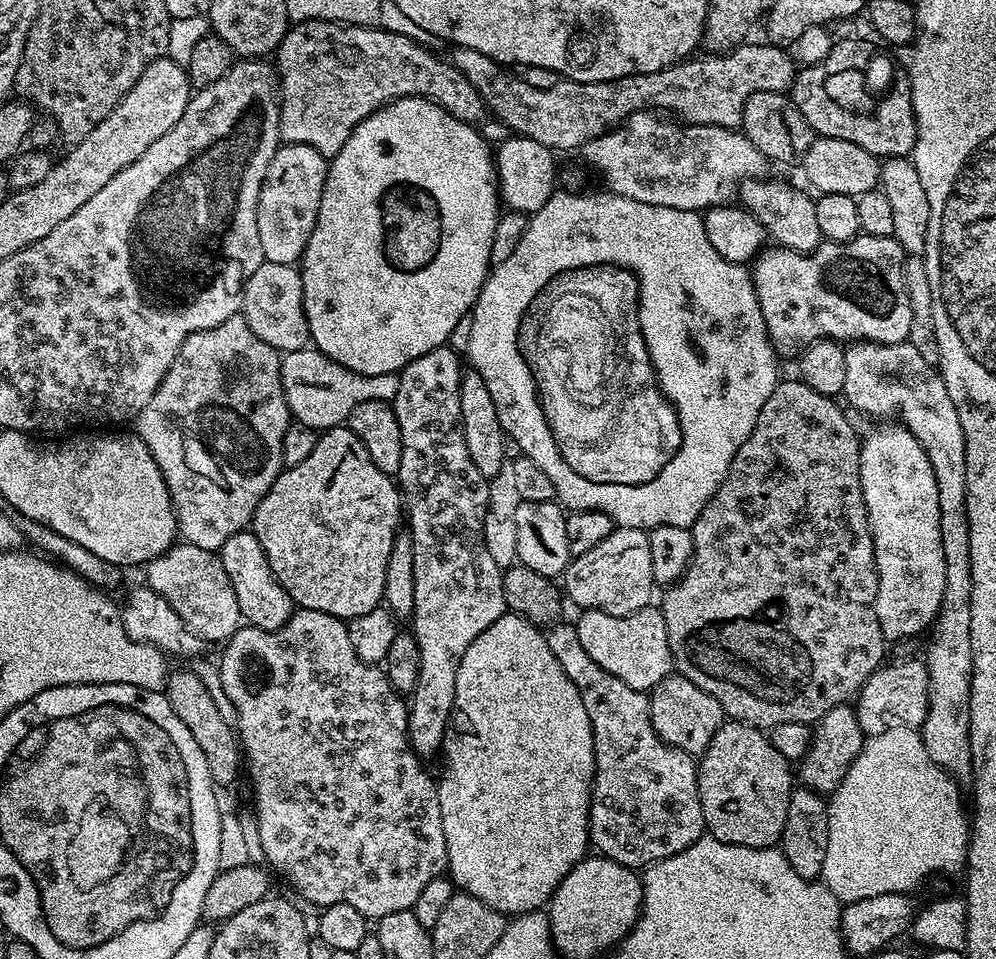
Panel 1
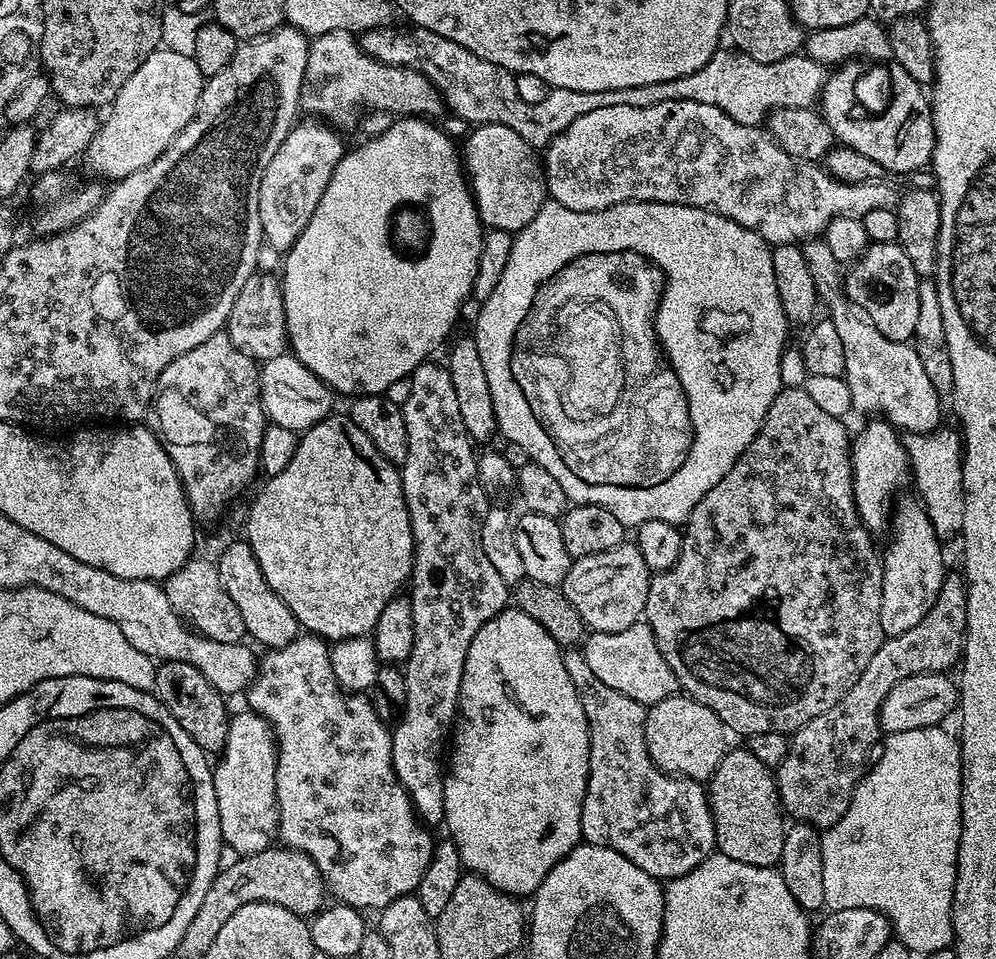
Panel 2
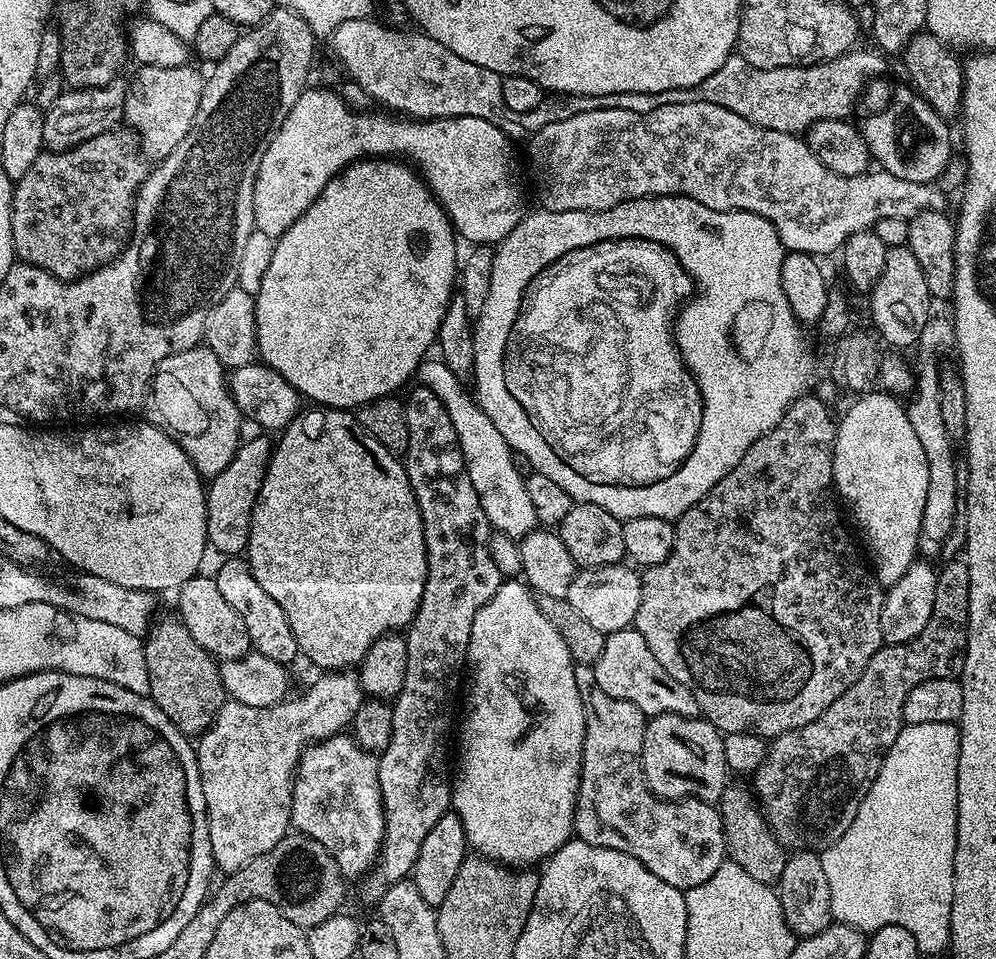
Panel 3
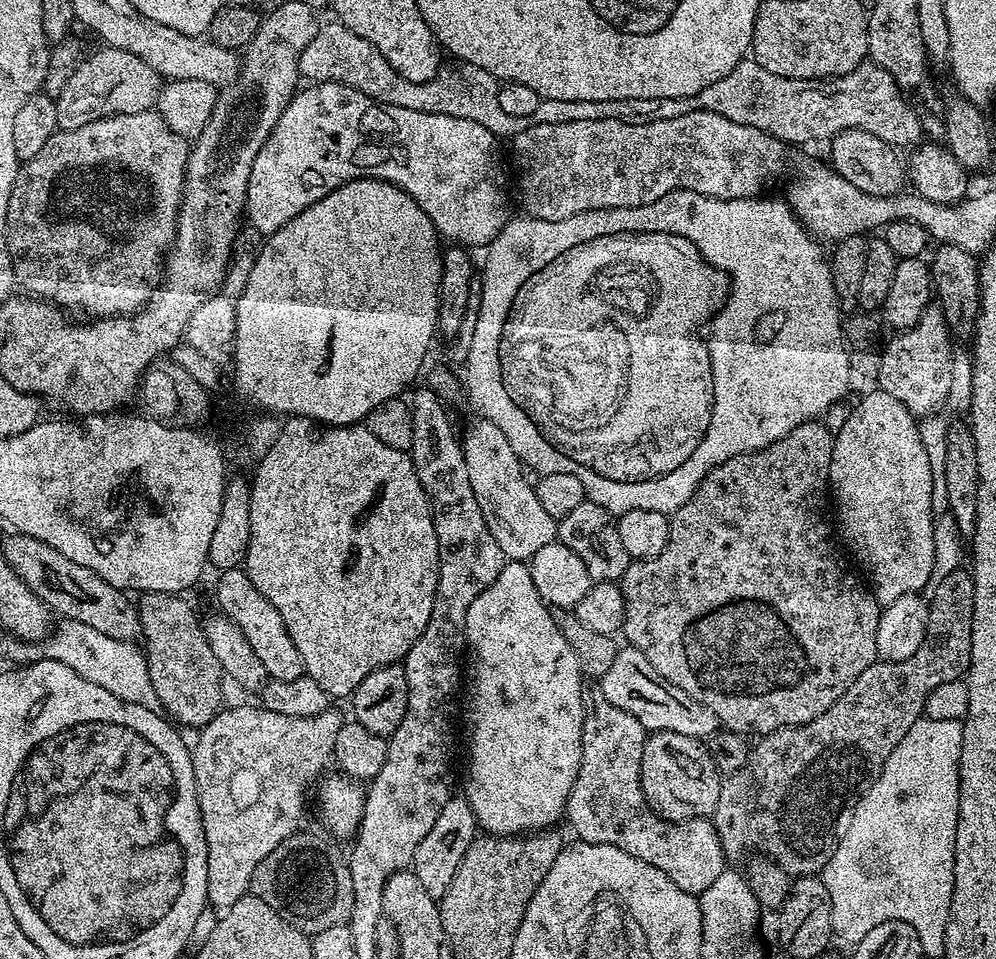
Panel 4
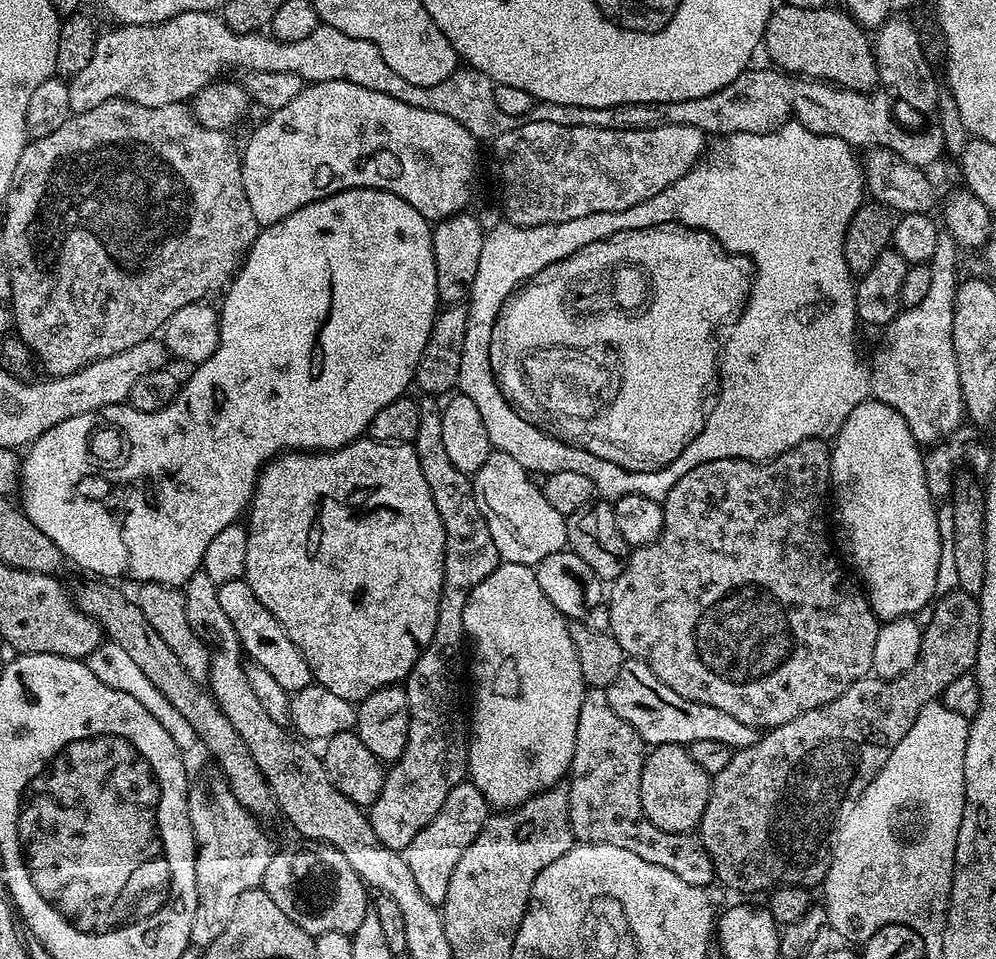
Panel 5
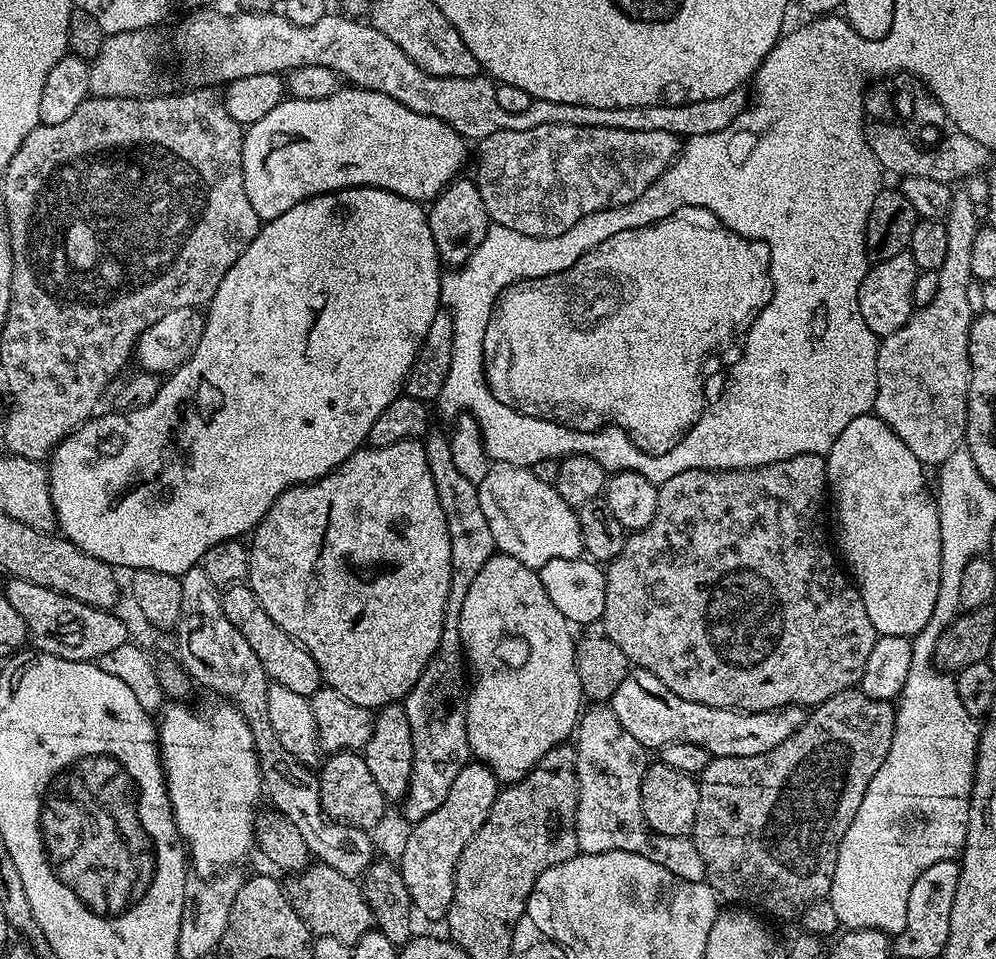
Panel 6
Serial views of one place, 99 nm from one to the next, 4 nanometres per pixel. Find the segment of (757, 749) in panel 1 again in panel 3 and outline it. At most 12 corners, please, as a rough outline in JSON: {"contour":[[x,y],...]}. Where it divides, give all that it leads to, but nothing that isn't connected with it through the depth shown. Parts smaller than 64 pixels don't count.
{"contour":[[753,789],[718,801],[727,859],[779,885],[789,853]]}

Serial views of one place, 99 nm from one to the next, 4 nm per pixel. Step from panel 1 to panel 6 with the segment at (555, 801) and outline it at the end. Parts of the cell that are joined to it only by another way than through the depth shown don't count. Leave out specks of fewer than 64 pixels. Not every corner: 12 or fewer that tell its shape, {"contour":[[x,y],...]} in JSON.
{"contour":[[493,554],[460,633],[472,756],[505,785],[575,733],[573,629]]}

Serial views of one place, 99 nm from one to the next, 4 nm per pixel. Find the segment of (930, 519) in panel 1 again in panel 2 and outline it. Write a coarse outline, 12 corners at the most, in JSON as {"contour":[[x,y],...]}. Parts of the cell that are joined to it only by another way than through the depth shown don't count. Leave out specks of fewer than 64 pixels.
{"contour":[[919,499],[895,505],[882,552],[882,630],[922,622],[946,575]]}

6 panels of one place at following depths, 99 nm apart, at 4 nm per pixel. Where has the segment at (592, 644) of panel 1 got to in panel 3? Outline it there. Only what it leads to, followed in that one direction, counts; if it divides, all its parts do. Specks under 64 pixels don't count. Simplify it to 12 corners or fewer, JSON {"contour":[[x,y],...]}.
{"contour":[[635,626],[605,635],[594,678],[645,717],[700,716]]}

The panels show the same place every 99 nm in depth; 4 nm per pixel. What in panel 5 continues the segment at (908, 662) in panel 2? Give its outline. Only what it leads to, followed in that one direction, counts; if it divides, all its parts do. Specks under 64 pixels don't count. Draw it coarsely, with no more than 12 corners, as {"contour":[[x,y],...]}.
{"contour":[[979,599],[918,662],[735,749],[698,825],[736,892],[823,885],[834,829],[976,667]]}

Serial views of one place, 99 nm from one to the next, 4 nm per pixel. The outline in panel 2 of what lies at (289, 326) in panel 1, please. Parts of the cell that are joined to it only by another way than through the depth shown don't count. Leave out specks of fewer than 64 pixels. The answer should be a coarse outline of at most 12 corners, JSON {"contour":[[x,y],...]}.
{"contour":[[281,277],[246,278],[228,315],[237,346],[287,353]]}

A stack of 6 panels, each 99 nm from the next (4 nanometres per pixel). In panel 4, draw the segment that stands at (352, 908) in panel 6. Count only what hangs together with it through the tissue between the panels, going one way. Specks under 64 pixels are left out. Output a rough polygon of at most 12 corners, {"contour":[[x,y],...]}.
{"contour":[[301,830],[248,884],[298,930],[345,923],[354,885],[345,853]]}

